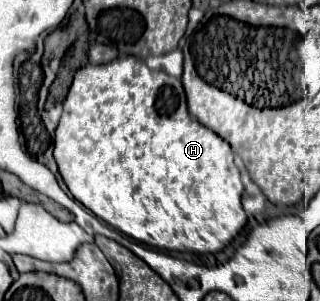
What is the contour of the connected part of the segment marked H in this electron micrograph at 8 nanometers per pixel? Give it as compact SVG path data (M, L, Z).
M119 57L119 59L115 59L111 63L105 63L105 65L85 65L75 73L73 85L67 93L65 103L63 103L63 115L61 115L61 121L57 125L53 145L55 145L53 153L55 153L55 161L59 165L59 173L65 181L65 185L69 187L71 195L77 201L81 201L87 209L91 209L99 219L103 219L105 223L109 223L117 231L129 235L131 239L135 239L143 245L149 245L149 247L155 247L155 249L165 249L165 251L217 253L223 247L227 247L237 237L237 233L243 229L243 225L247 223L247 213L245 213L243 203L241 203L243 183L241 183L239 169L237 169L235 159L233 159L231 145L225 139L221 139L217 133L213 133L211 129L197 123L189 115L183 85L177 77L171 77L161 69L153 71L145 65L145 61L141 61L137 57Z

